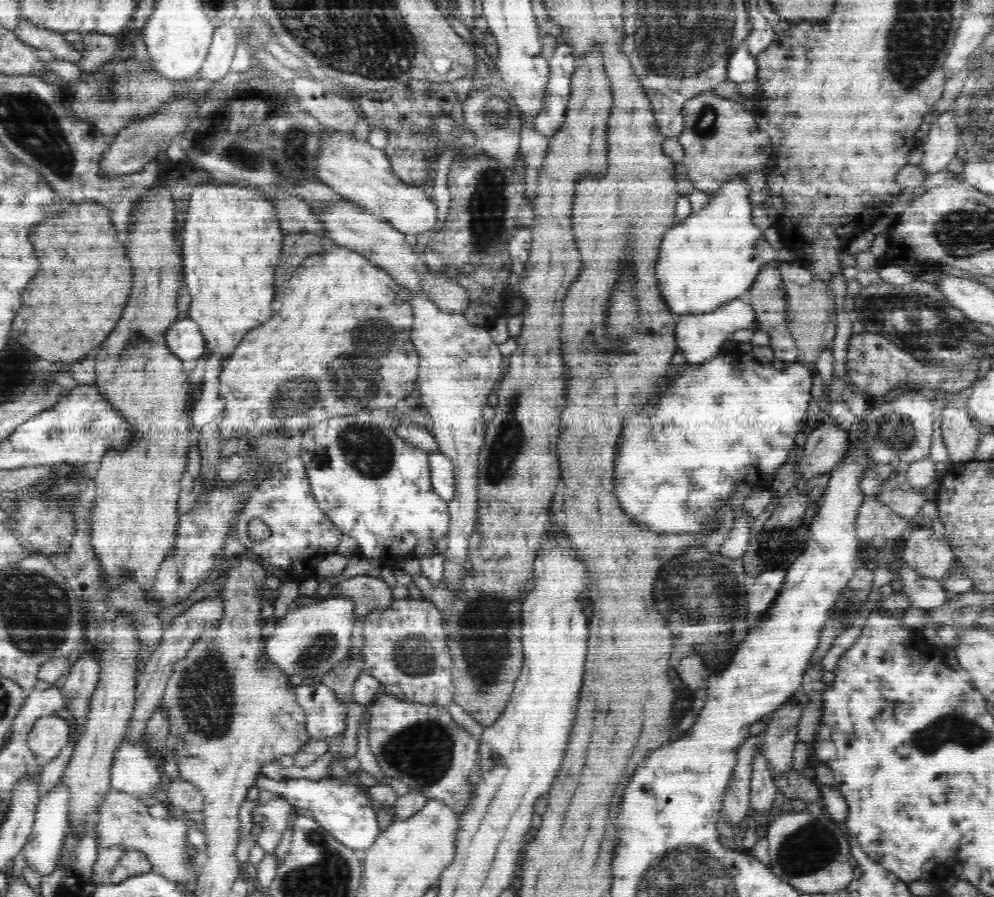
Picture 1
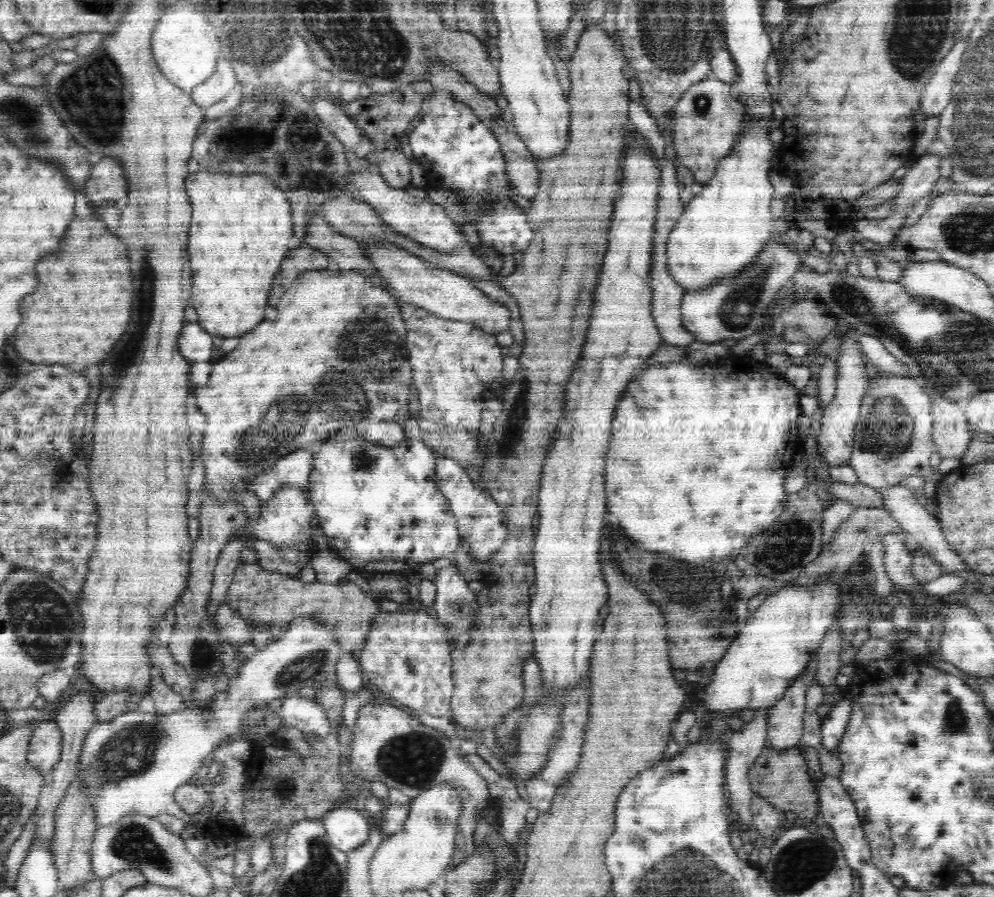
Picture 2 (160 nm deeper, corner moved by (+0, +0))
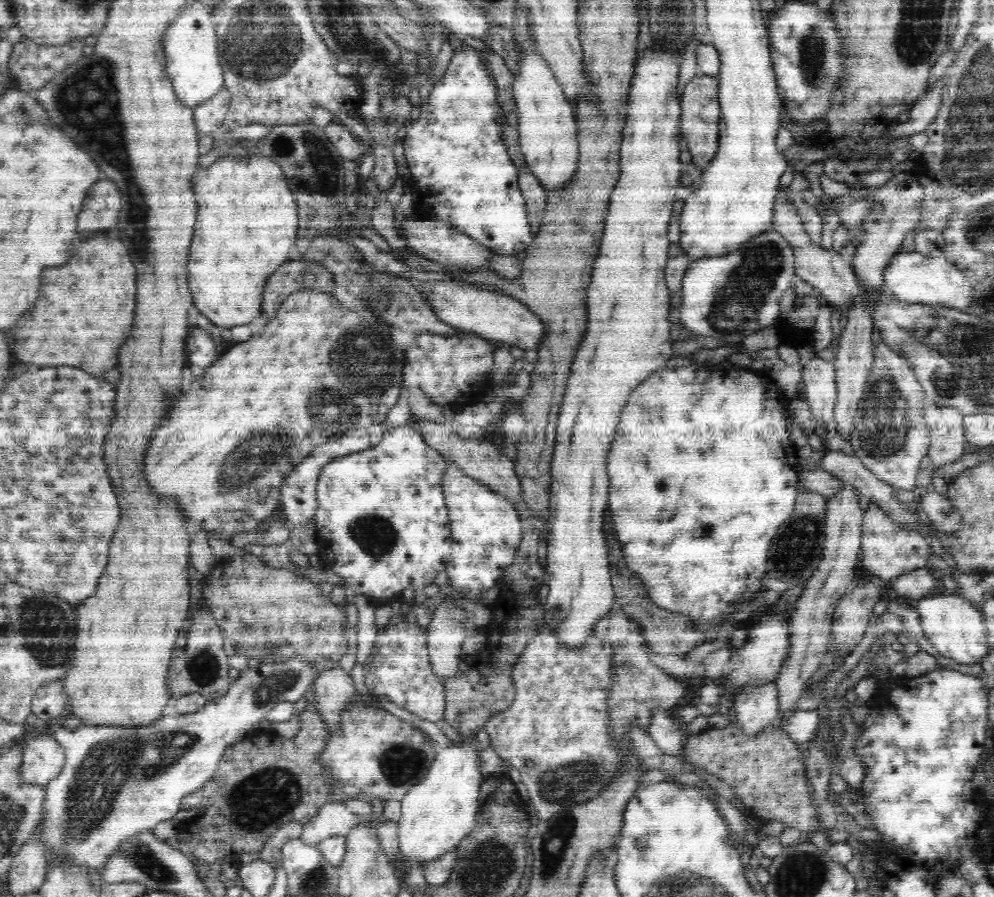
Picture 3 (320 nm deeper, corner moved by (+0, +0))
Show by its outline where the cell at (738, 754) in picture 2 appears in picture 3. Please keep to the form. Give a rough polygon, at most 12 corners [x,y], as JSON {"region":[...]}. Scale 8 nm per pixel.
{"region":[[777,685],[748,686],[733,700],[755,737],[777,718]]}

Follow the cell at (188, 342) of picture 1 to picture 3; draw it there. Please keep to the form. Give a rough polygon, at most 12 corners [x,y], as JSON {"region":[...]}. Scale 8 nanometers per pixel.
{"region":[[192,326],[185,336],[187,362],[210,366],[218,360],[216,342]]}

